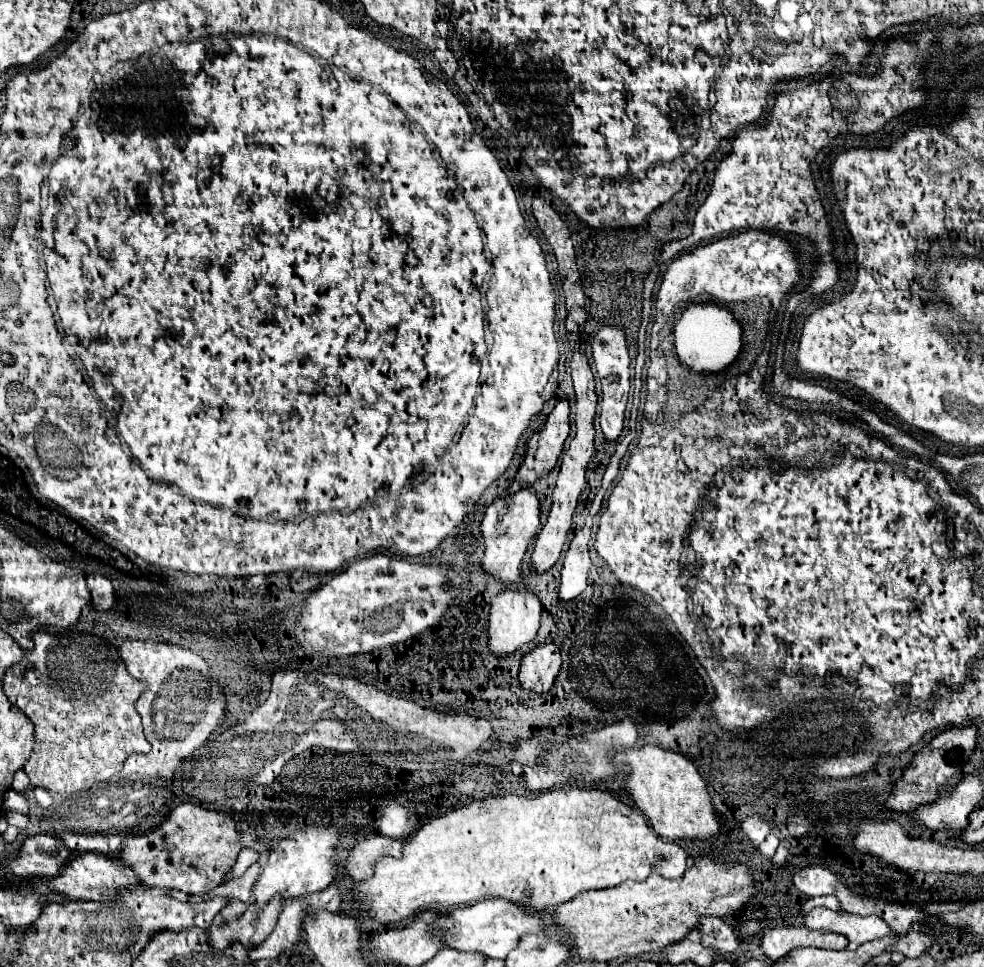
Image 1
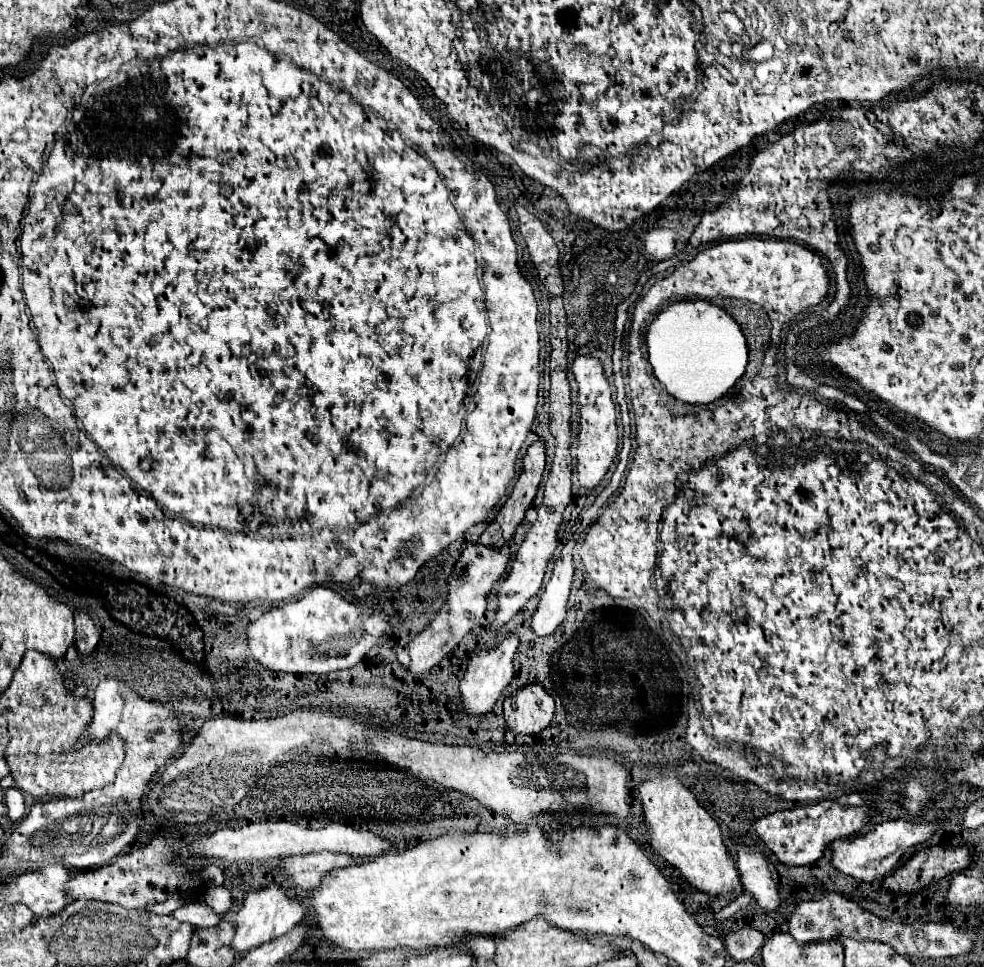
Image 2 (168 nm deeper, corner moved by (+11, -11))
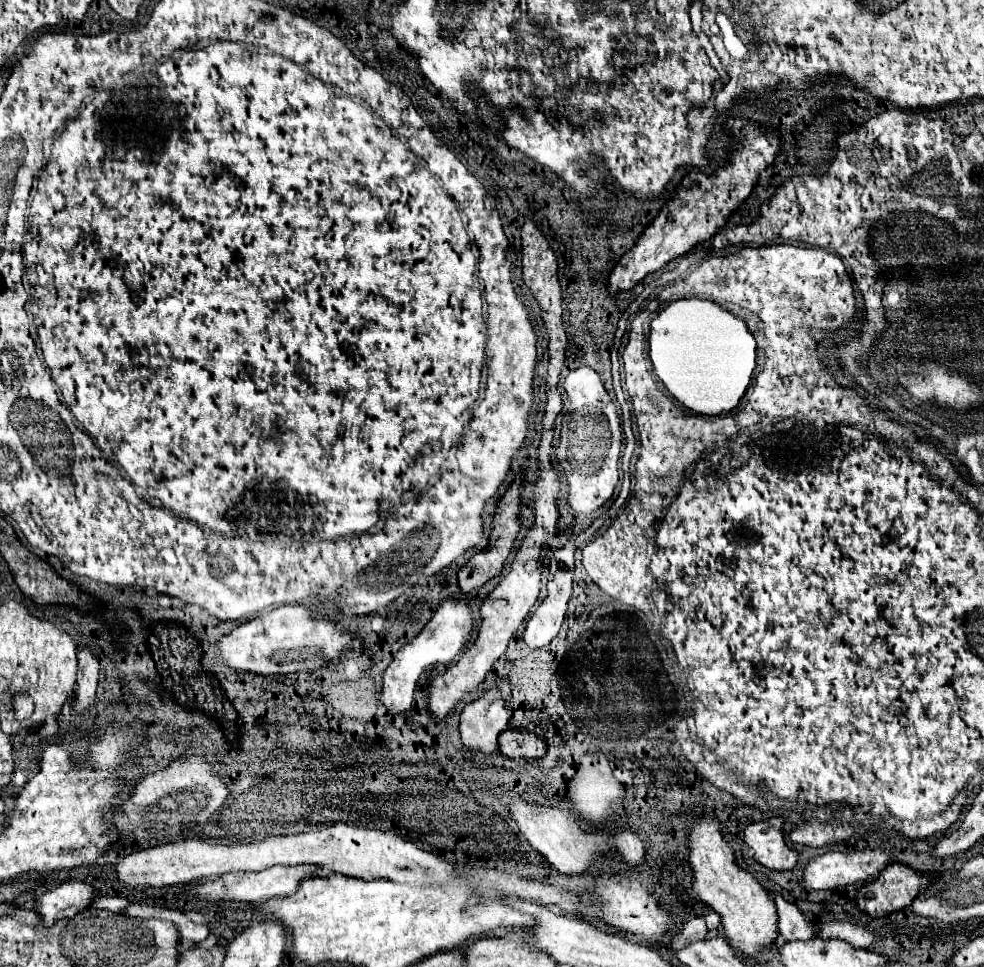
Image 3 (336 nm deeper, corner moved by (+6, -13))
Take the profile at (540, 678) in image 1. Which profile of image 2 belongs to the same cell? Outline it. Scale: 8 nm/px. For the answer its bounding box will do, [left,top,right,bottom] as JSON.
[504,685,554,735]

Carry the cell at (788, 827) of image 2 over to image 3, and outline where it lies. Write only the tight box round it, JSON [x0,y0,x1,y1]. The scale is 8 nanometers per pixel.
[743,817,799,869]

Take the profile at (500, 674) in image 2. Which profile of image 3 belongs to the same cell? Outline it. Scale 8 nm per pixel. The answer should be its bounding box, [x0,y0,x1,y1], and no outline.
[461,687,511,755]

